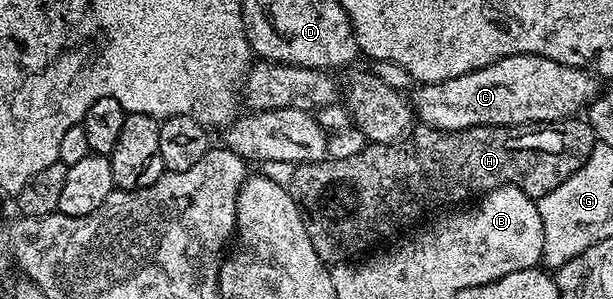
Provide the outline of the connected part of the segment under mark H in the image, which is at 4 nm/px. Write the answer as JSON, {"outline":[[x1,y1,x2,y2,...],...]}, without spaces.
{"outline":[[584,118,506,128,474,126,453,132,416,126,404,139,395,140,392,144,369,142,362,154,354,154,354,158,325,158,309,160,307,164,297,164,291,169,292,181,287,181,286,187,302,214,306,234,310,234,310,242,314,242,318,258,322,258,325,264,331,266,343,264,367,253,367,248,375,240,394,235,399,228,414,223,431,208,440,208,443,204,460,206,473,198,493,192,495,188,517,188,533,198,550,194,550,190,562,186,562,182,570,178,570,174,574,174,584,165,586,158,592,153,592,147,597,143,594,130]]}

